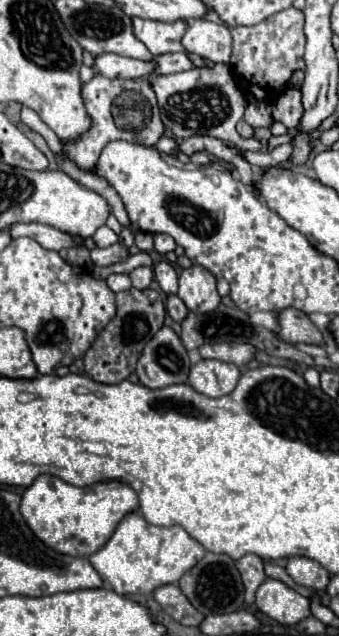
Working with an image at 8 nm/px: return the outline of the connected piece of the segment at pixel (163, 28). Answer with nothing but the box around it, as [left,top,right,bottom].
[132,19,186,55]

